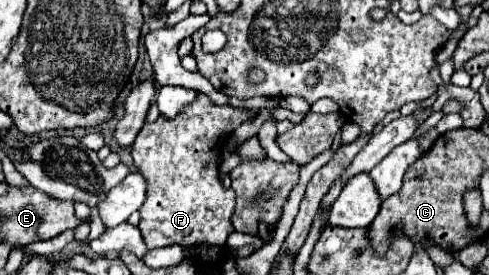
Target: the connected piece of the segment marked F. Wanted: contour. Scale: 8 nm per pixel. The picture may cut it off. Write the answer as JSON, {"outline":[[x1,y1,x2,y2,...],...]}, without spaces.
{"outline":[[198,94,192,104,178,112,176,118,168,120,166,116,158,116,156,122,146,122,132,146,132,158,138,172,146,178,146,200,140,208,140,232,148,248,162,246,192,246,198,242,208,242,214,246,224,246,226,238,234,232,230,216,234,214,236,194,224,188,218,180,218,168,222,160,222,152,216,152,224,140,236,130,242,122,246,122,250,110,232,108,232,106,216,106,208,96]]}

